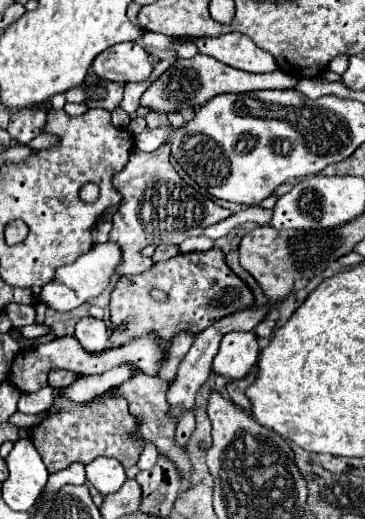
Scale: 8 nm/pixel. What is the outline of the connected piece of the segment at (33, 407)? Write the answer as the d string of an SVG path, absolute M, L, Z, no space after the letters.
M49 385L35 393L23 393L17 403L17 411L29 415L41 413L55 403L55 397L57 397L57 389L53 391Z

